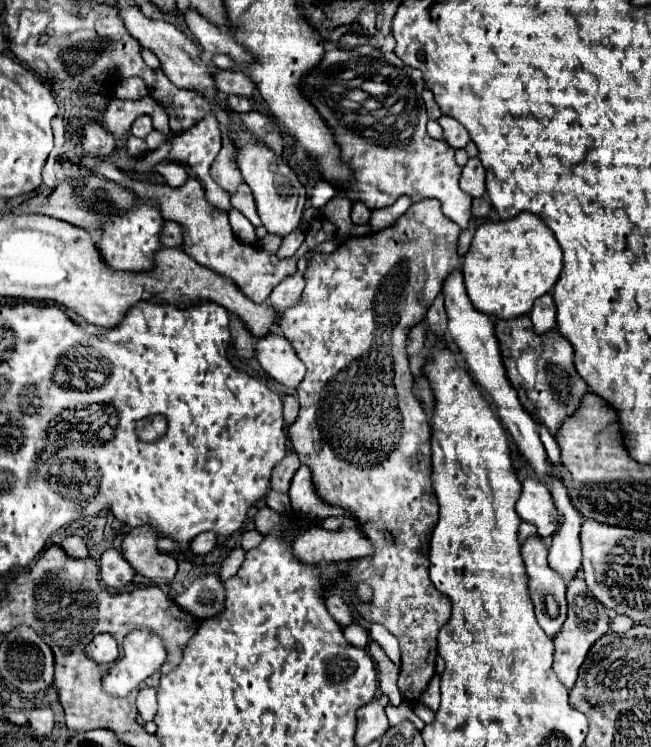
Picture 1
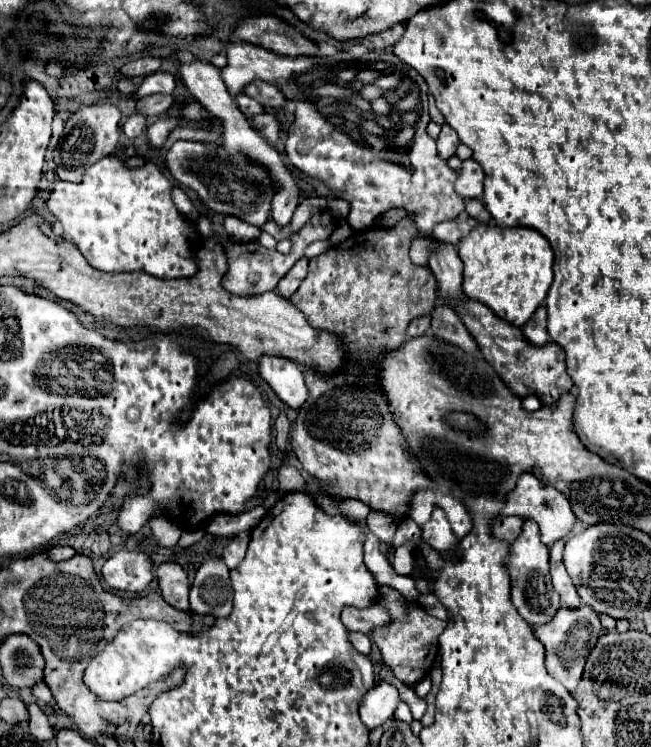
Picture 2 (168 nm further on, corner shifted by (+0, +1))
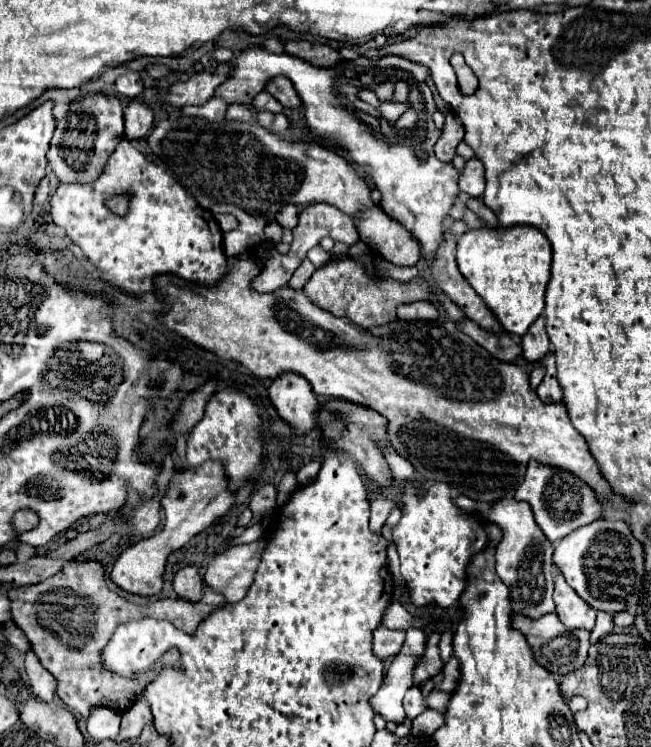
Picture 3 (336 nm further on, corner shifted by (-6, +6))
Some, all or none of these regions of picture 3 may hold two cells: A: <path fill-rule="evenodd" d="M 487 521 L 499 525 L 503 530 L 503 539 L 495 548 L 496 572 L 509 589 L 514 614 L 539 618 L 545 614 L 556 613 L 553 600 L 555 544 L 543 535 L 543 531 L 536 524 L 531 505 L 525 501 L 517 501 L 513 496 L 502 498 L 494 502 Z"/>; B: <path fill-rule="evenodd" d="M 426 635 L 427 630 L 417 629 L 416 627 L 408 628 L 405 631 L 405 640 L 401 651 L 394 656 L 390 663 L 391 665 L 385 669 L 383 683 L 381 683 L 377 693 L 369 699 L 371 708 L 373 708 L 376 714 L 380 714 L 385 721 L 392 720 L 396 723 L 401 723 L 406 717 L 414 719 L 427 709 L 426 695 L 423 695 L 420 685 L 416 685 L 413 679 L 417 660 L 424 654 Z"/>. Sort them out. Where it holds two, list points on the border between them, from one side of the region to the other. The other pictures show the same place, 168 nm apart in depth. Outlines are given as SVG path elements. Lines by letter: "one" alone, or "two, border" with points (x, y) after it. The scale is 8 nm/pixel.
A: one
B: two, border (415, 685), (412, 684), (406, 690), (401, 700), (406, 716)

